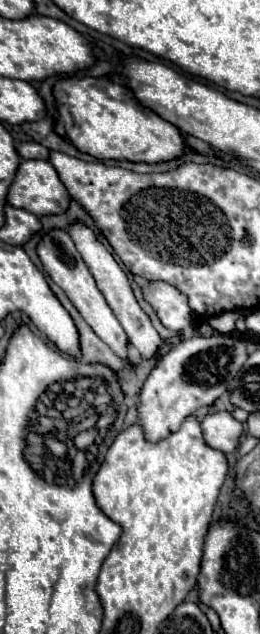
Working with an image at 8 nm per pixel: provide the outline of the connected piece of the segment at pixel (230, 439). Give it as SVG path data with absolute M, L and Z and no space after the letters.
M227 411L207 415L201 423L201 429L203 429L207 445L211 445L223 453L235 451L239 447L241 435L243 435L243 423L237 421Z

